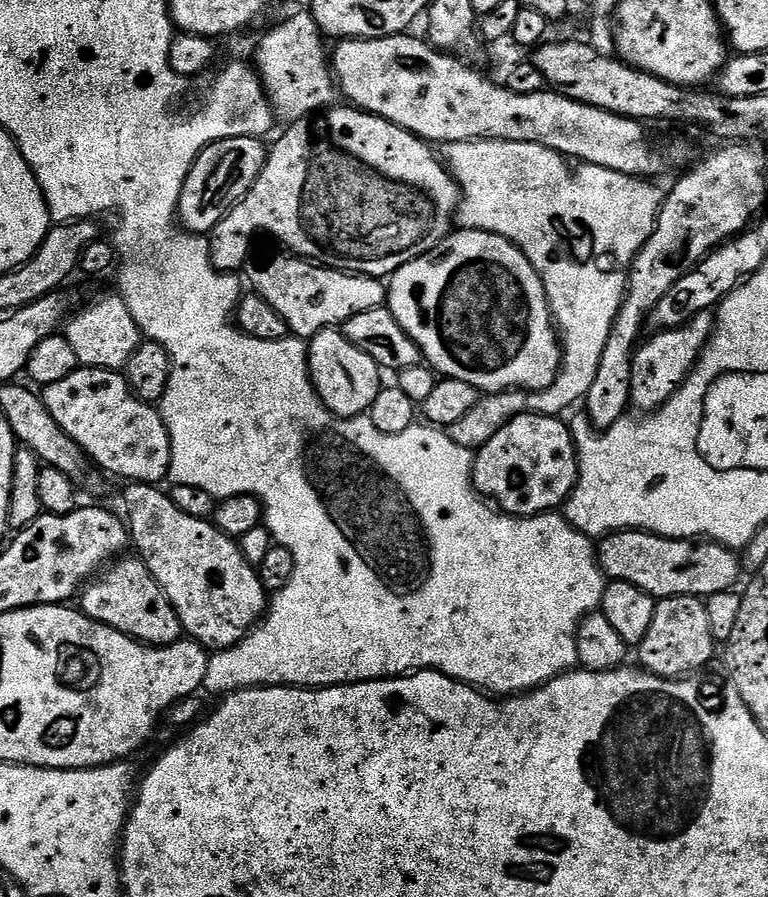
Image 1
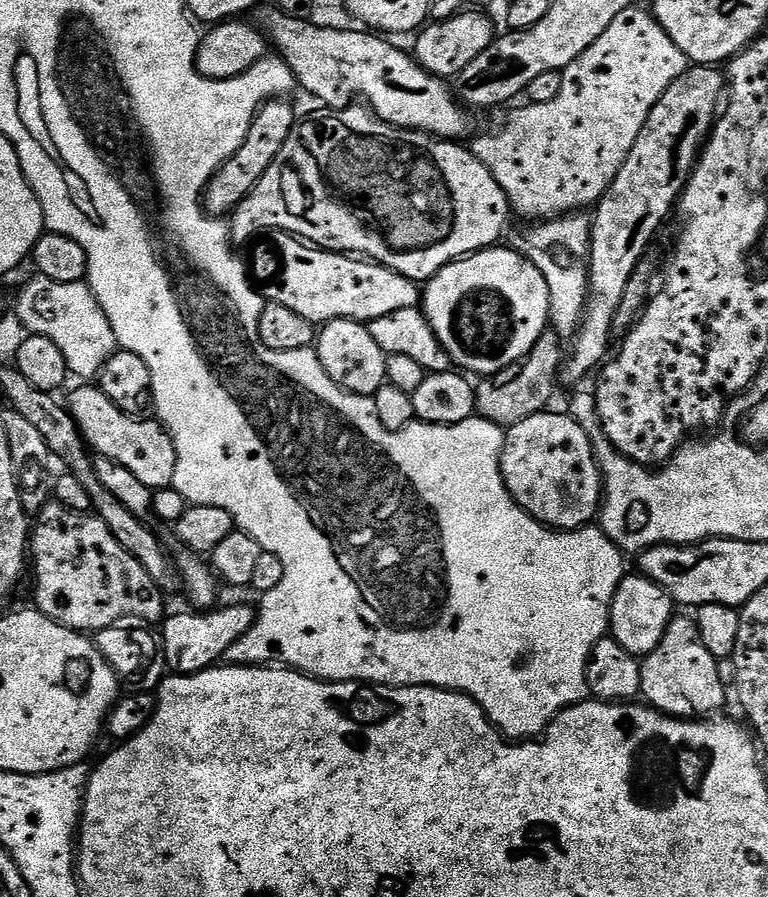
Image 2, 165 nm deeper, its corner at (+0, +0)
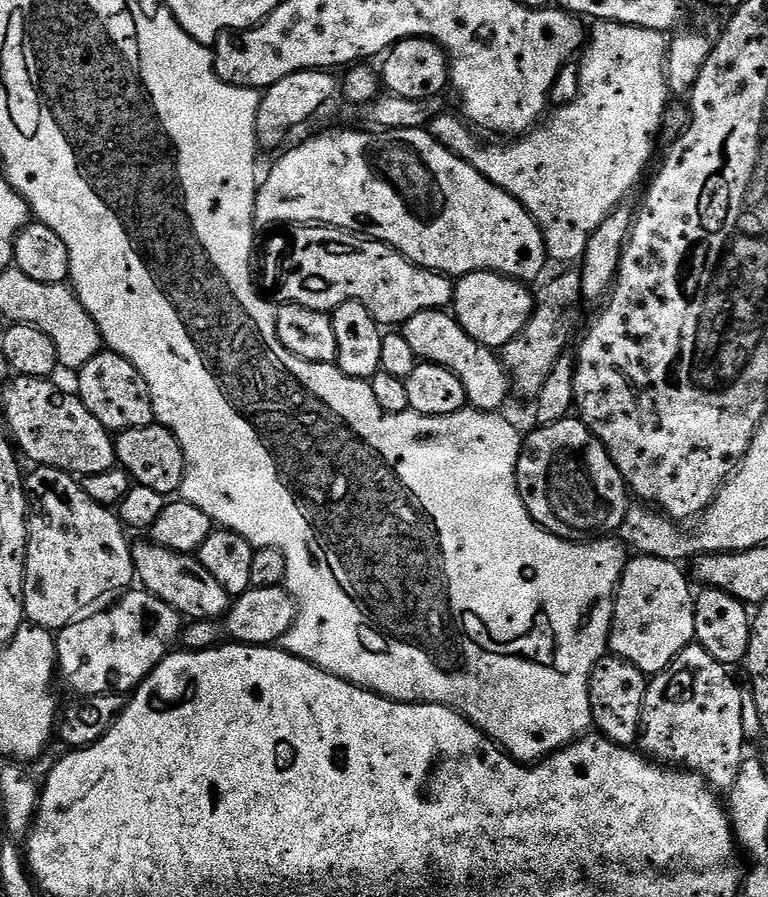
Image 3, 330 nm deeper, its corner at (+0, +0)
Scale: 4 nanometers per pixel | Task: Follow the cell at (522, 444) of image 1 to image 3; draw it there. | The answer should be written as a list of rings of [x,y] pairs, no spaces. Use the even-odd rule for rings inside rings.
[[[579,418],[563,419],[536,430],[523,437],[516,467],[520,497],[536,523],[564,540],[577,542],[619,533],[630,507],[630,489],[602,441]]]

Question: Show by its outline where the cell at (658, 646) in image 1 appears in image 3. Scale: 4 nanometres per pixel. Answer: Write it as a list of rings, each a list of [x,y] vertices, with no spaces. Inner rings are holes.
[[[691,643],[666,666],[666,670],[655,673],[649,679],[646,698],[642,706],[638,748],[643,755],[668,766],[694,772],[708,781],[713,789],[731,790],[738,778],[740,763],[745,760],[744,752],[744,696],[732,681],[727,667],[719,664],[698,643]]]

